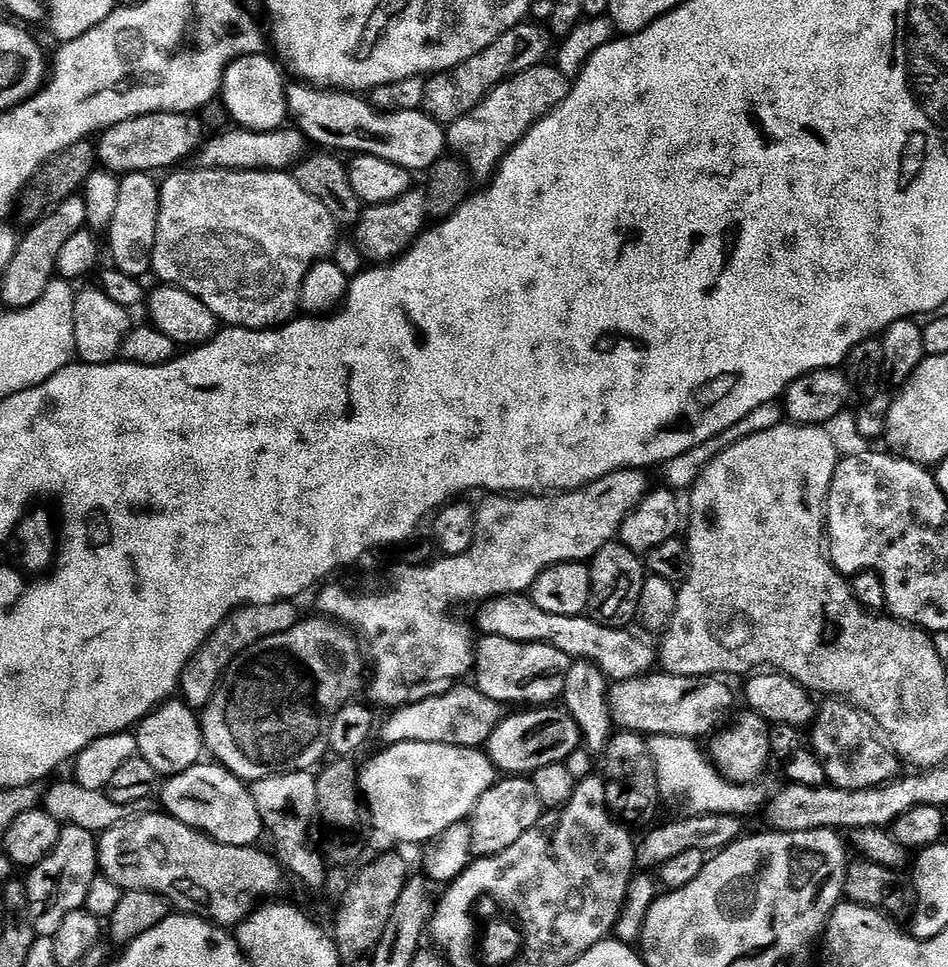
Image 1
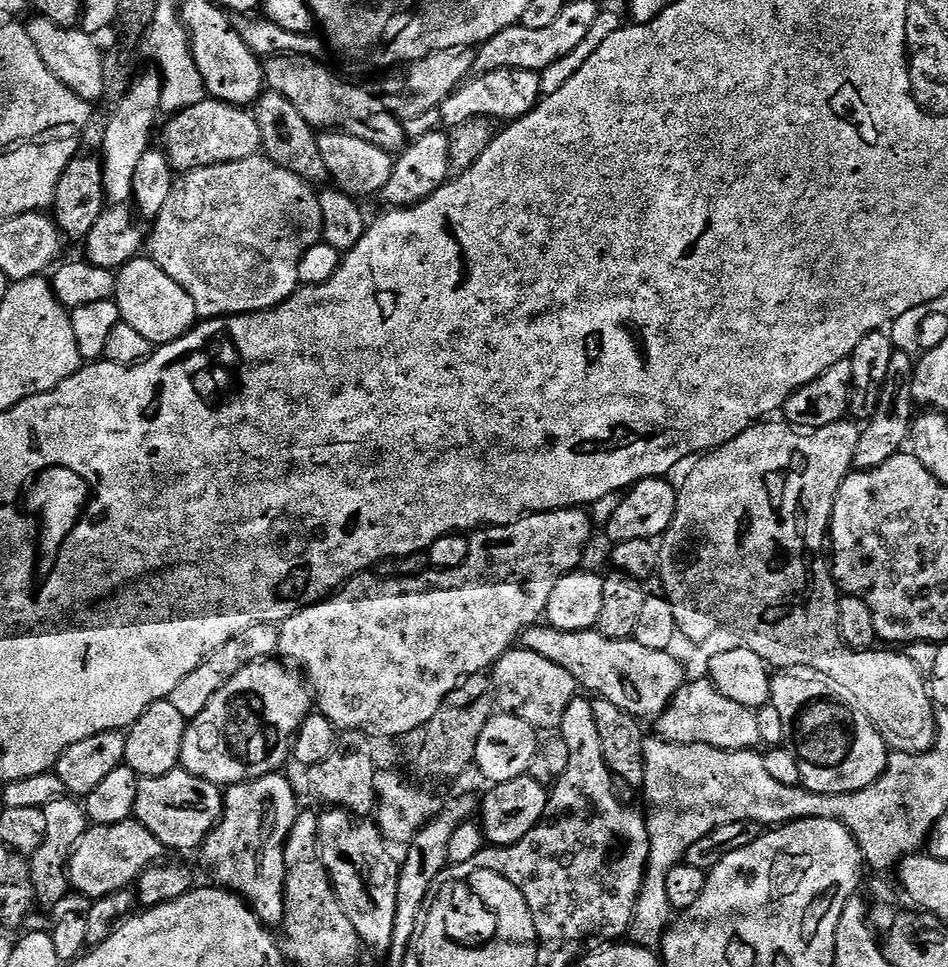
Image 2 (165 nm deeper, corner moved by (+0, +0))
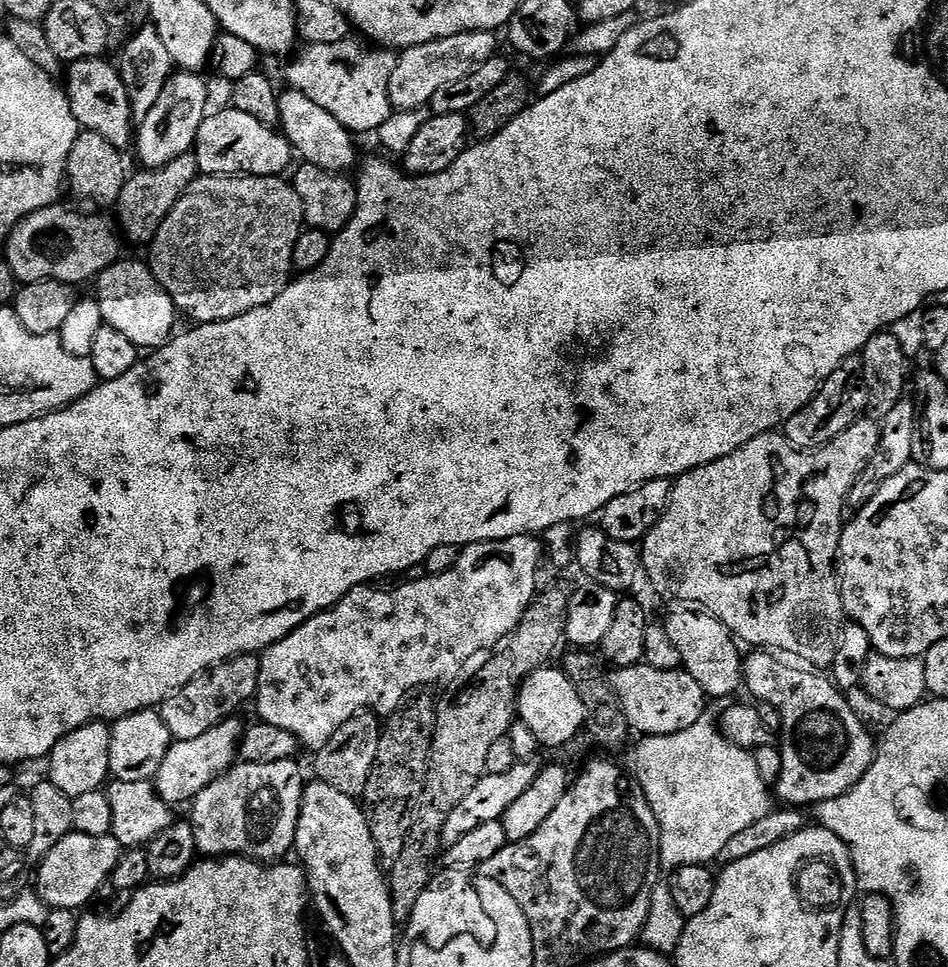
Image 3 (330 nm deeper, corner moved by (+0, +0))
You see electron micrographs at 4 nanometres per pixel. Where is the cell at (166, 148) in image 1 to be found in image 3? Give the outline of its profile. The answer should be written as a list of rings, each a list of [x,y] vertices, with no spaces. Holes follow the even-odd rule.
[[[225,106],[221,112],[213,111],[204,117],[202,126],[196,135],[194,145],[194,155],[196,157],[196,167],[206,176],[277,176],[289,166],[294,160],[294,149],[283,133],[277,132],[273,128],[266,127],[258,122],[256,118],[245,114],[242,110],[231,106]]]

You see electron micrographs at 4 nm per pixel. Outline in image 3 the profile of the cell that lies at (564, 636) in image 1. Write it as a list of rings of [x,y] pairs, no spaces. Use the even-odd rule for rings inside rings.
[[[643,662],[629,668],[618,668],[611,673],[610,683],[622,710],[628,719],[629,729],[640,732],[641,737],[669,736],[694,726],[705,715],[706,697],[702,686],[683,670],[658,670]]]

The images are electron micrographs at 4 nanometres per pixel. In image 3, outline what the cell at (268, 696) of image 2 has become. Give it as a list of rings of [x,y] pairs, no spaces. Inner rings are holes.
[[[229,718],[206,730],[202,738],[190,738],[189,740],[177,740],[168,747],[166,758],[162,758],[162,766],[154,778],[154,787],[157,795],[166,804],[177,806],[187,805],[196,799],[206,786],[224,775],[238,760],[240,737],[244,735],[245,725],[239,724],[239,719]]]

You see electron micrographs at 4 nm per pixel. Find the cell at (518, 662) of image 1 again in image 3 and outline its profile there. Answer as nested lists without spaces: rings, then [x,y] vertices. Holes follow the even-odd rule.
[[[545,666],[539,668],[538,670],[534,670],[528,675],[525,680],[520,682],[520,687],[516,694],[516,711],[518,713],[519,723],[524,723],[523,726],[527,731],[532,732],[534,734],[534,738],[536,739],[537,745],[543,746],[544,744],[548,748],[560,748],[563,744],[568,744],[572,739],[575,738],[579,732],[582,732],[582,729],[585,727],[586,721],[584,718],[584,707],[582,706],[582,698],[578,698],[578,690],[574,690],[574,682],[570,682],[570,678],[567,674],[564,673],[563,667],[556,666],[556,668],[552,668],[553,666]]]

